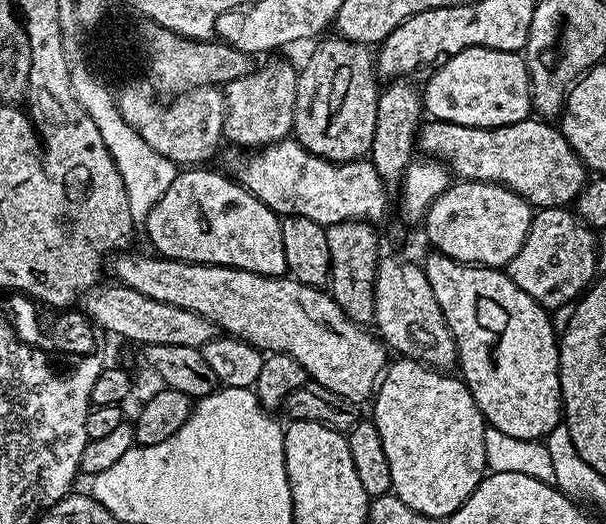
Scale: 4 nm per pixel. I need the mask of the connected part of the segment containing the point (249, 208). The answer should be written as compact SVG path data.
M183 169L176 174L173 185L165 193L165 197L151 211L151 218L146 224L145 230L151 234L151 241L159 251L158 254L165 259L180 259L182 263L209 263L217 267L236 267L242 271L255 271L258 275L277 275L280 277L288 274L287 261L285 259L285 245L283 244L283 224L280 216L276 215L261 202L251 191L246 191L234 178L226 179L215 171L201 171L205 169Z

